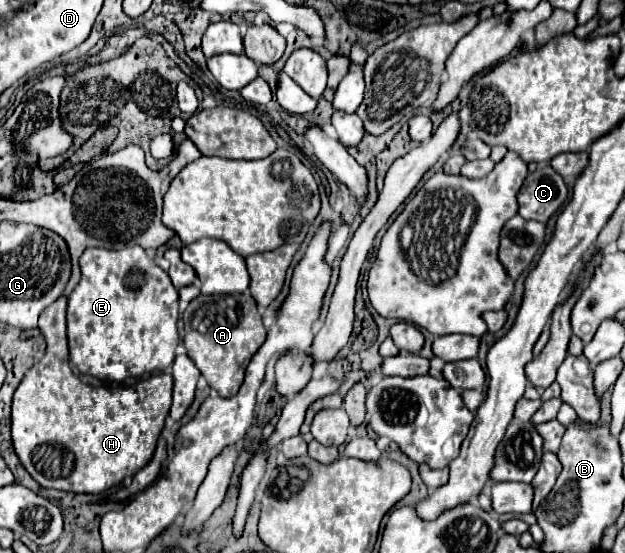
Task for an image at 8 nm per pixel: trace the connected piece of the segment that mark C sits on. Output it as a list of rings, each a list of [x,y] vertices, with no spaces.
[[[541,164],[523,182],[517,196],[519,214],[527,220],[547,222],[567,202],[567,196],[569,190],[563,178],[549,164]]]

